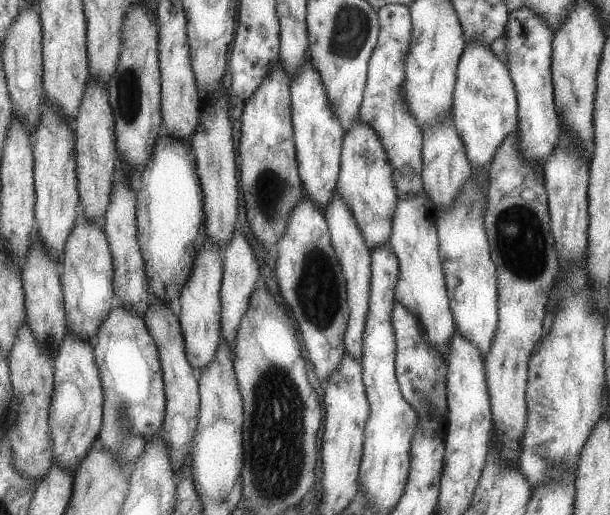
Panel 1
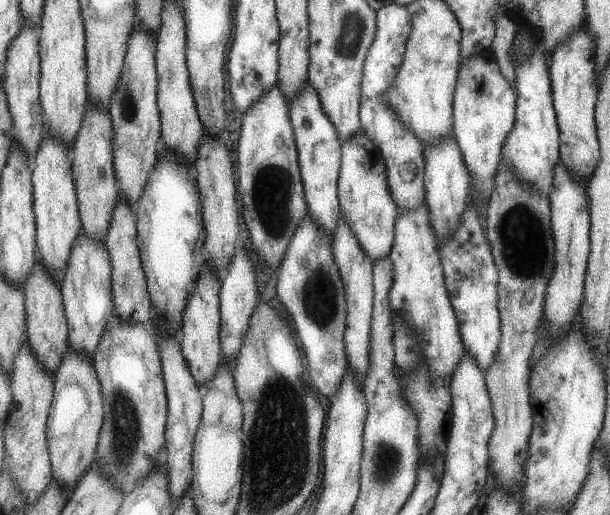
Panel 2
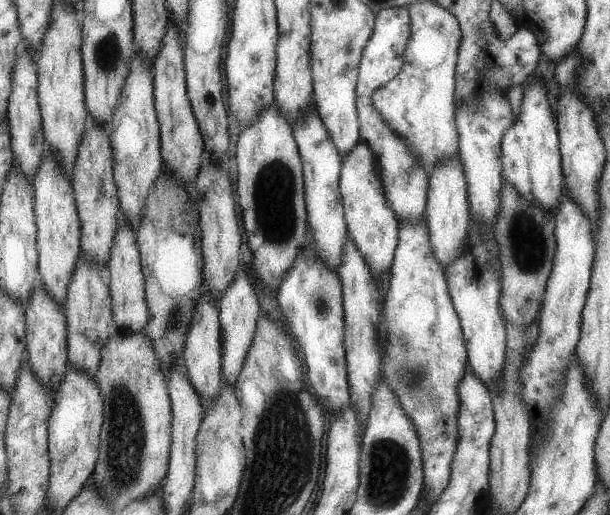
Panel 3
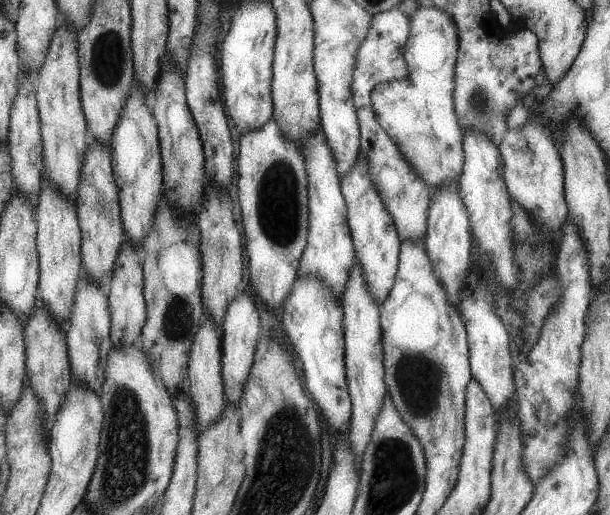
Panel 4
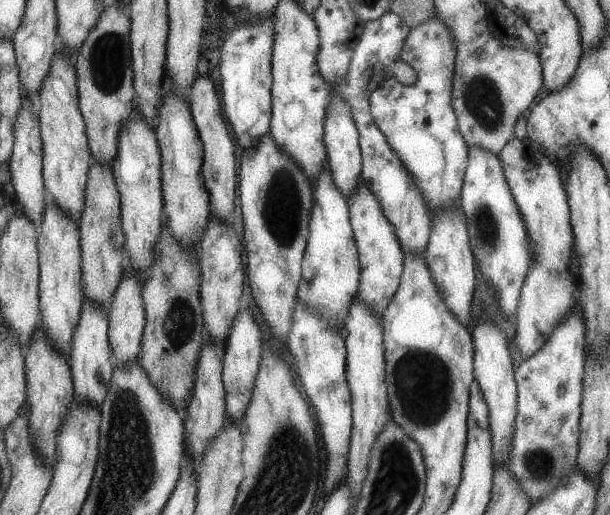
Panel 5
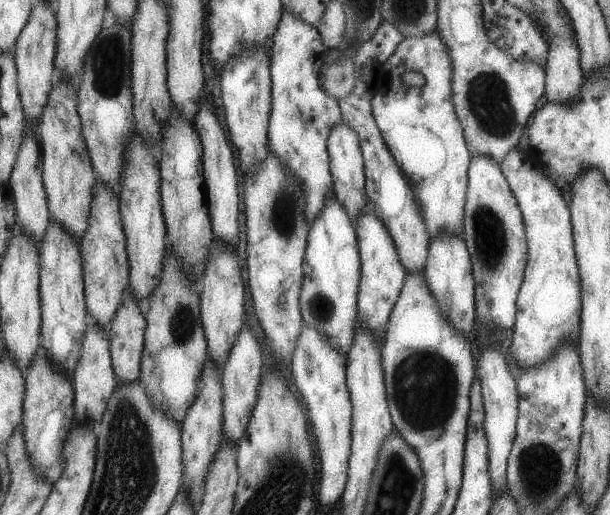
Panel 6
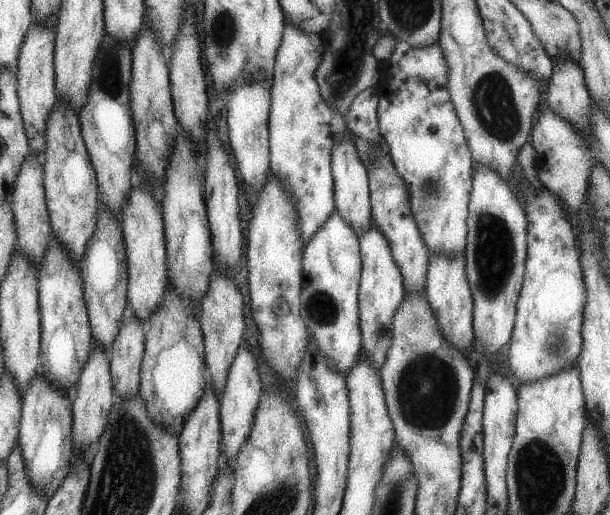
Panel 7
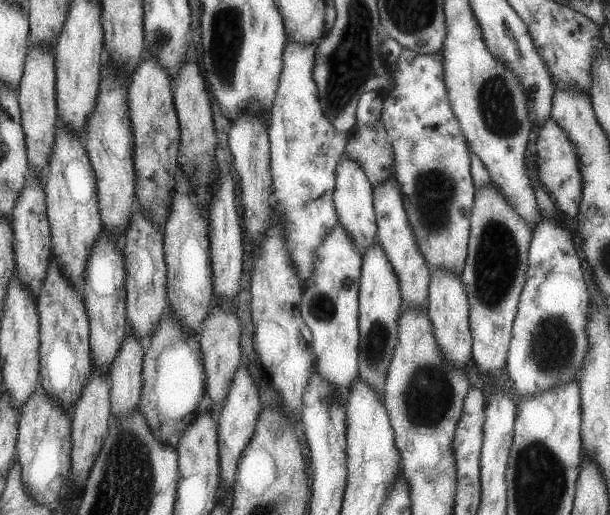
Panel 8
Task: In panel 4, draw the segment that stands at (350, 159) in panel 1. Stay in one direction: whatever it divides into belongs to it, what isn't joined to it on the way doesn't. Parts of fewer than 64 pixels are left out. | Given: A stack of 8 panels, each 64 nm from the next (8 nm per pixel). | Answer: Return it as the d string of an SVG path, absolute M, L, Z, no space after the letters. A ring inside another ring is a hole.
M359 151L357 160L349 168L349 172L341 178L340 191L345 201L347 226L355 258L361 264L361 272L363 272L363 280L367 284L369 296L373 296L373 300L380 304L387 298L393 286L393 278L395 278L397 264L399 264L397 256L399 256L400 240L389 212L385 210L385 205L373 188L373 182L369 180L367 160L363 152Z

